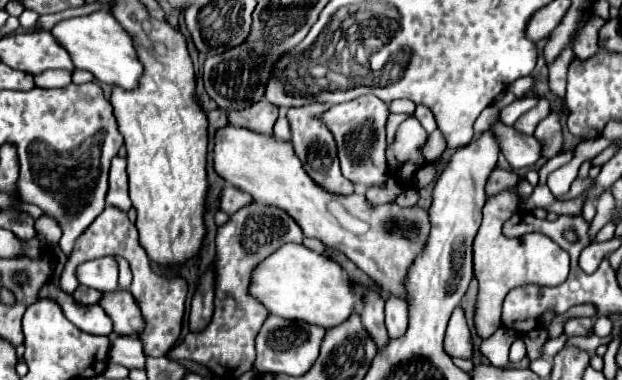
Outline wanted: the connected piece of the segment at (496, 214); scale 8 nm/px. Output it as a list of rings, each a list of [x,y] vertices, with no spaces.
[[[504,191],[504,193],[498,193],[496,197],[488,197],[484,211],[482,211],[484,219],[482,219],[482,225],[480,225],[476,241],[474,241],[474,277],[478,279],[478,297],[476,297],[476,305],[474,305],[474,327],[476,327],[476,335],[480,339],[488,339],[500,327],[502,301],[510,289],[530,285],[530,283],[540,285],[540,287],[556,287],[556,285],[562,285],[562,281],[566,281],[566,277],[568,277],[568,253],[549,237],[541,233],[530,233],[530,235],[522,235],[516,239],[502,235],[504,221],[510,219],[516,211],[518,211],[518,193],[514,193],[514,191]]]

